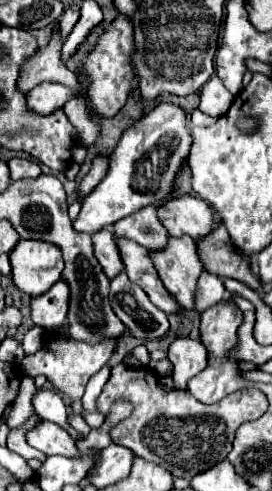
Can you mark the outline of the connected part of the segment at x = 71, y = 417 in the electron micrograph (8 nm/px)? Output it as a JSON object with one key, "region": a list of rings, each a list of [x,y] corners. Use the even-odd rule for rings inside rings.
{"region":[[[66,405],[66,411],[68,411],[68,423],[70,423],[76,431],[80,431],[80,433],[84,433],[84,435],[86,435],[86,433],[88,433],[88,429],[90,429],[90,427],[86,425],[86,421],[84,421],[80,415],[76,415],[76,413],[72,411],[72,407],[70,407],[70,405]]]}

